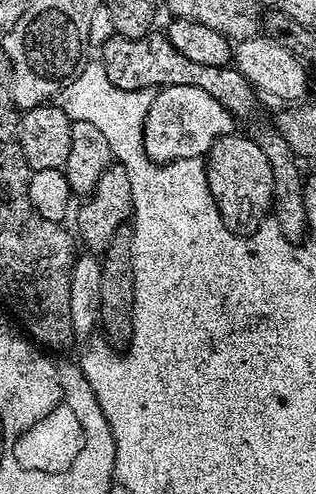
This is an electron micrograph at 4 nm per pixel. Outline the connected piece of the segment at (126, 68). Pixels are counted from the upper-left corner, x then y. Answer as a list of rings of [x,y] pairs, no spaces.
[[[149,33],[137,39],[127,39],[115,34],[99,48],[98,59],[104,64],[106,77],[110,77],[110,81],[118,89],[147,91],[149,88],[190,85],[210,93],[214,101],[218,101],[227,111],[235,113],[239,118],[241,115],[242,118],[248,119],[256,111],[257,92],[235,66],[198,65],[198,61],[190,61],[182,57],[182,53],[178,53],[178,49],[170,45],[167,34],[164,33],[160,35]]]

